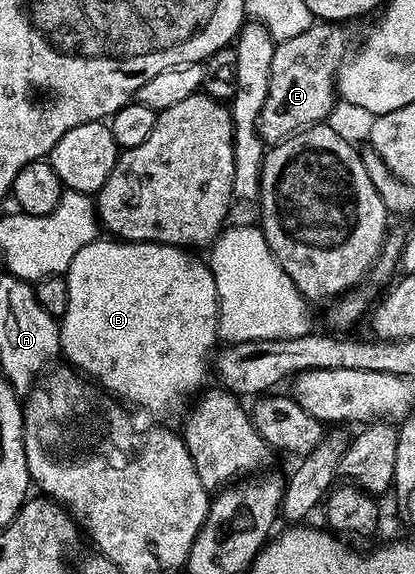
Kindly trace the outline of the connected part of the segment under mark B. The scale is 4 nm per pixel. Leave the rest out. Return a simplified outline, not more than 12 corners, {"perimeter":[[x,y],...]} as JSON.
{"perimeter":[[95,239],[64,274],[61,356],[174,413],[220,341],[205,260]]}

